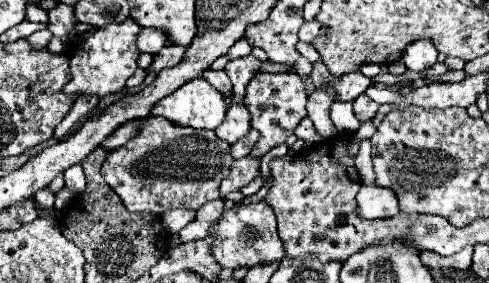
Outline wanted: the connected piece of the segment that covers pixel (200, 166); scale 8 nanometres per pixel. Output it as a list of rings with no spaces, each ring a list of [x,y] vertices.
[[[147,116],[135,138],[109,152],[101,174],[125,208],[161,216],[173,208],[199,210],[205,202],[219,198],[219,184],[231,172],[231,164],[231,144],[219,140],[213,130],[179,128],[161,116]]]

